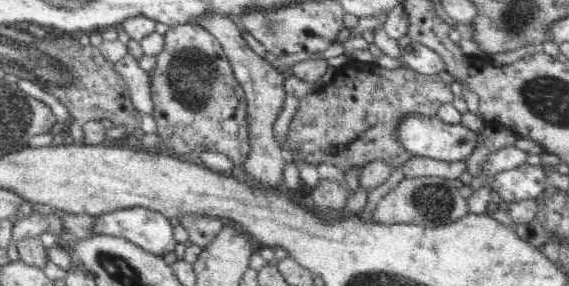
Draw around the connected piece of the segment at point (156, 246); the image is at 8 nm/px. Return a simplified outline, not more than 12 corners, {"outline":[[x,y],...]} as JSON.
{"outline":[[137,206],[96,216],[95,236],[127,238],[158,256],[175,252],[174,223]]}

